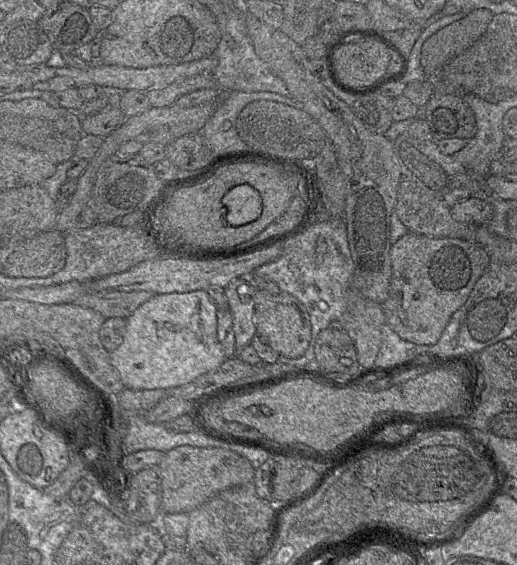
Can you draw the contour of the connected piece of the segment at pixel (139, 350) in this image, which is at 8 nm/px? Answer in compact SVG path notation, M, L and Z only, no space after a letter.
M206 290L154 294L127 319L122 343L109 353L126 388L171 388L218 368L225 354L217 336L217 306Z

